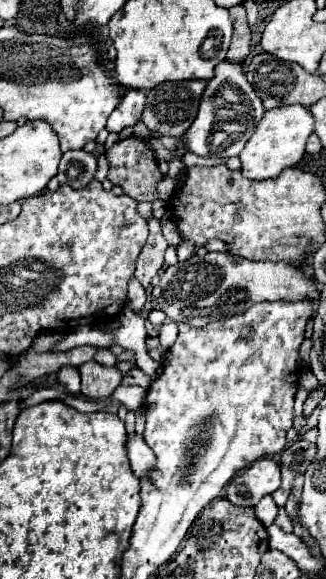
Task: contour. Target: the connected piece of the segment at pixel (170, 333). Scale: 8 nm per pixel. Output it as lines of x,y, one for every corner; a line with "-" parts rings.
164,323
164,325
160,327
160,331
158,331
160,345
162,345
164,349
170,349
170,347
174,345
174,341
176,341
176,335
178,335
176,323

